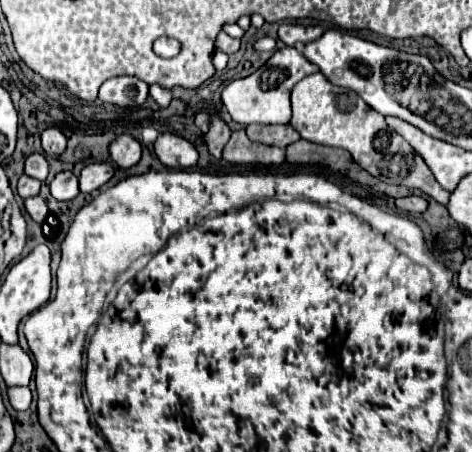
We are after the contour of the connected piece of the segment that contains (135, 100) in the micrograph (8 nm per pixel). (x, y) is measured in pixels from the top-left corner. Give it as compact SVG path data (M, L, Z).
M129 75L107 79L99 89L99 99L103 103L111 103L123 109L143 107L147 95L149 95L149 85Z

